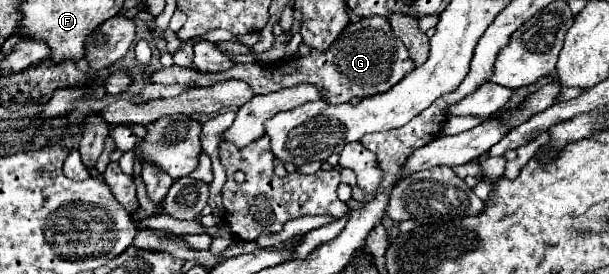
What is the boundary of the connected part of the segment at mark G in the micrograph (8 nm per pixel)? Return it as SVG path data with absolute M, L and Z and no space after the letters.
M370 17L362 19L358 23L350 23L346 31L330 45L326 53L312 51L306 57L292 57L292 59L280 59L278 63L272 65L258 65L258 63L236 63L230 71L224 73L202 73L196 69L184 69L178 65L164 67L156 71L150 79L152 83L162 83L162 85L172 85L172 83L192 83L196 87L206 87L222 79L242 79L246 81L256 95L264 93L274 93L284 87L294 87L298 83L314 83L324 89L324 99L328 103L348 103L352 97L374 97L380 93L390 91L406 73L414 69L414 63L408 57L408 51L404 43L394 35L390 29L390 23L384 17Z

